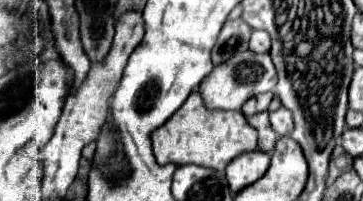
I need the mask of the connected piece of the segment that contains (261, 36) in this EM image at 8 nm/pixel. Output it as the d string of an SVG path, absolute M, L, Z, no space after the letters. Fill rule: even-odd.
M252 32L250 50L254 52L270 52L270 36L266 32Z

